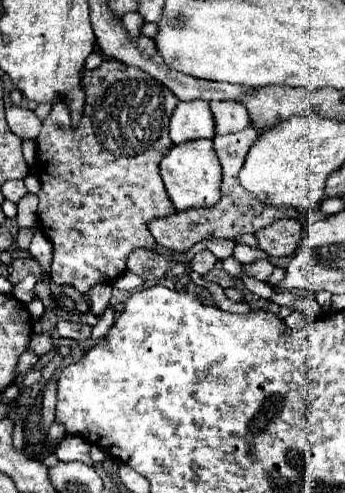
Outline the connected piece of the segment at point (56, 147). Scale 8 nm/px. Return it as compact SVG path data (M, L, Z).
M108 59L92 71L82 69L80 83L84 87L86 101L78 125L72 125L68 103L64 103L62 97L56 99L36 139L38 161L34 171L42 185L38 191L40 231L54 247L50 277L56 285L70 283L86 295L92 287L118 279L126 271L126 261L132 251L154 251L156 241L148 231L148 223L176 213L160 175L160 159L174 147L168 135L168 123L178 99L158 79L116 59Z

